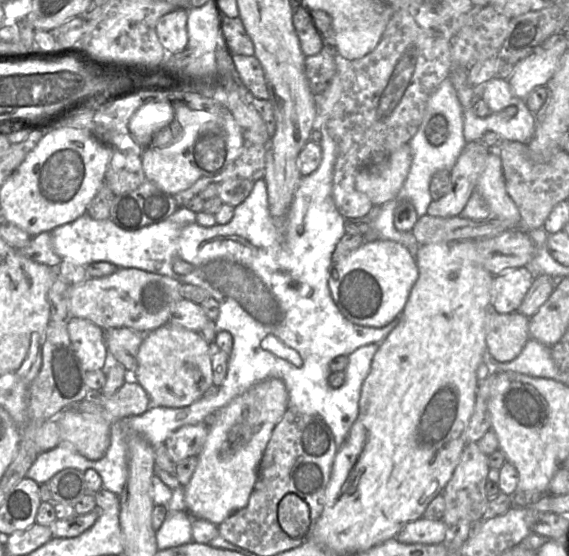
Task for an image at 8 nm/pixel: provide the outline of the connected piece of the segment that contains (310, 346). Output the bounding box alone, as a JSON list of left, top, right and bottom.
[27,68,398,495]

